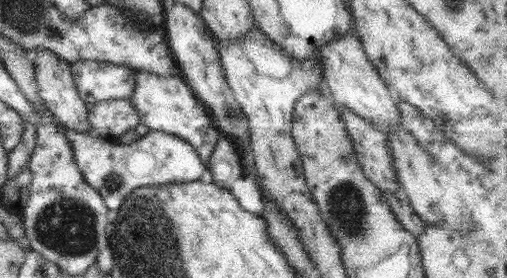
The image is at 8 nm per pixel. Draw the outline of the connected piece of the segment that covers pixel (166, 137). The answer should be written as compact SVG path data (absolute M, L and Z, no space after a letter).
M55 119L55 123L63 129L63 134L69 139L69 143L71 143L73 149L75 164L77 164L85 182L103 197L105 205L108 209L111 209L111 211L118 212L121 204L125 201L125 198L137 188L163 186L163 184L195 182L200 179L207 168L207 165L203 164L202 160L199 158L198 151L189 143L177 137L177 135L151 130L150 133L143 135L143 137L138 140L123 145L101 138L94 132L75 132L75 130L69 130L69 128L61 126L57 119Z

